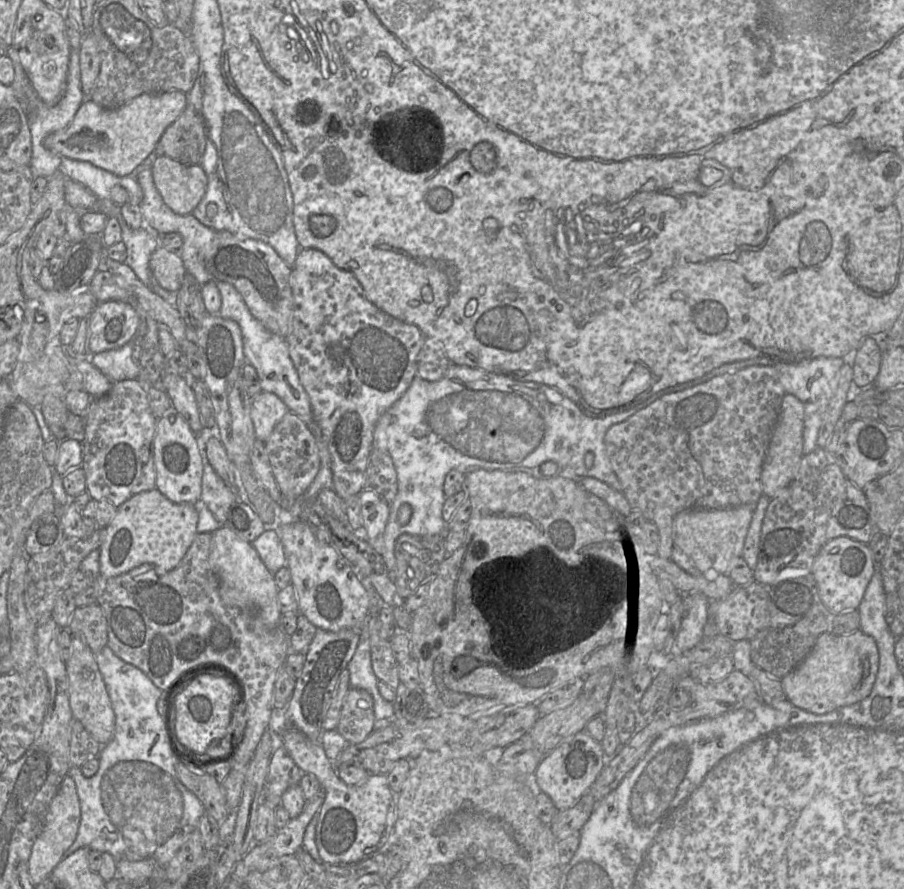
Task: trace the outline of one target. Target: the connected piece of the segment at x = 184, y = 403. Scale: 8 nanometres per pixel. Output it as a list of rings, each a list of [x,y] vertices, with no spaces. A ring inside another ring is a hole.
[[[172,373],[165,374],[163,386],[171,399],[172,407],[185,418],[194,432],[200,432],[203,426],[192,387],[183,377]]]

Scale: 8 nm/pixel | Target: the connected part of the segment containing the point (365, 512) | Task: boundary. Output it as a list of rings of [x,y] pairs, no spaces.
[[[367,489],[359,494],[359,502],[367,540],[379,540],[388,521],[390,505],[376,492]]]

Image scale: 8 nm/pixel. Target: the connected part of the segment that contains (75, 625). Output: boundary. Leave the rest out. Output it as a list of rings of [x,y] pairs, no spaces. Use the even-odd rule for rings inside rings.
[[[98,603],[77,607],[67,630],[72,636],[78,636],[94,654],[107,646],[106,619]]]

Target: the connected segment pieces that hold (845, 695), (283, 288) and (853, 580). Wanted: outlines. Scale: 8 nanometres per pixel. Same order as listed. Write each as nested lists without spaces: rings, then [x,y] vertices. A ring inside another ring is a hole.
[[[861,629],[848,634],[821,634],[806,658],[781,679],[785,698],[813,714],[825,714],[859,702],[872,691],[879,668],[875,640]]]
[[[216,231],[204,267],[213,280],[232,285],[242,296],[250,313],[270,332],[286,338],[293,318],[291,268],[269,245],[253,239],[240,240],[228,231]]]
[[[841,536],[828,541],[821,548],[810,574],[815,580],[821,602],[831,613],[837,615],[858,609],[877,568],[878,563],[867,544]]]

